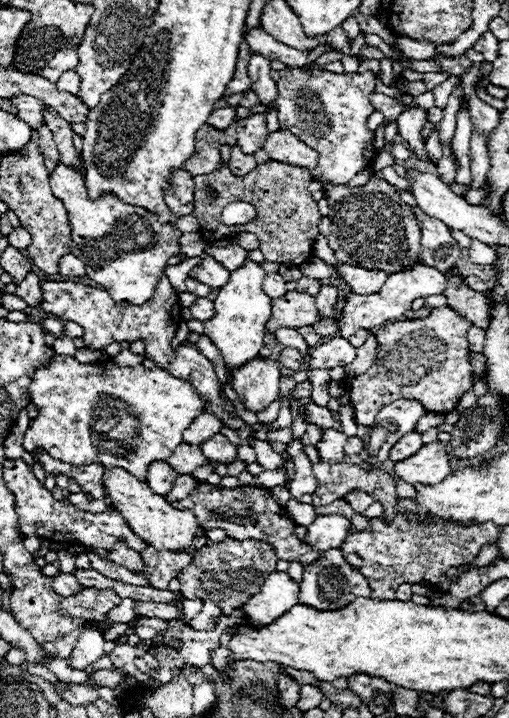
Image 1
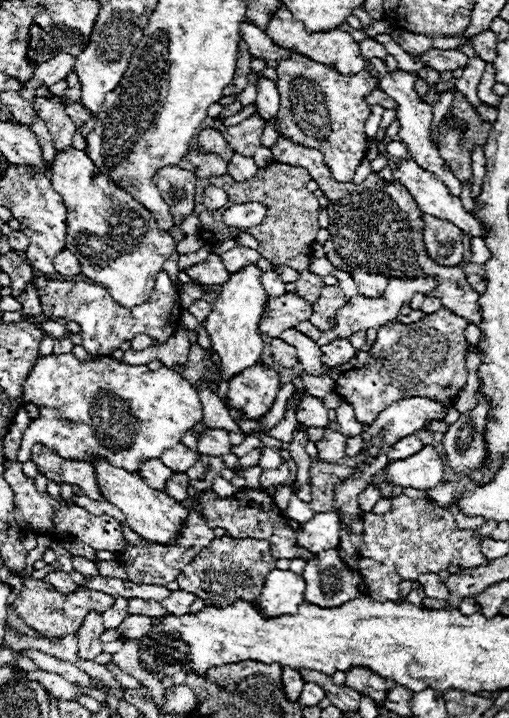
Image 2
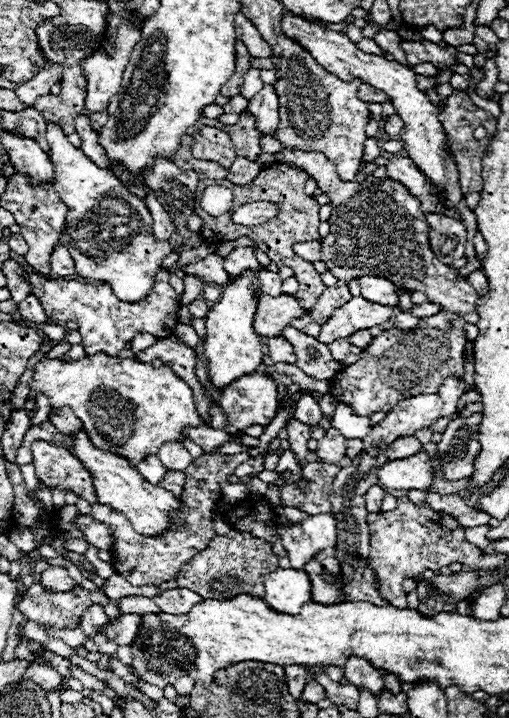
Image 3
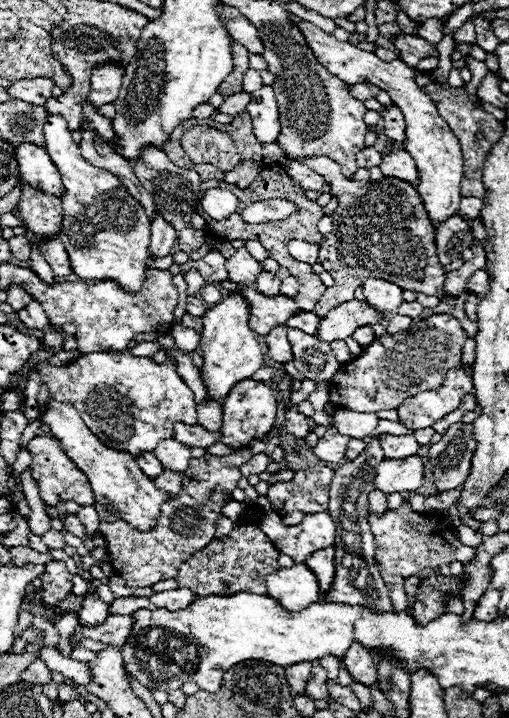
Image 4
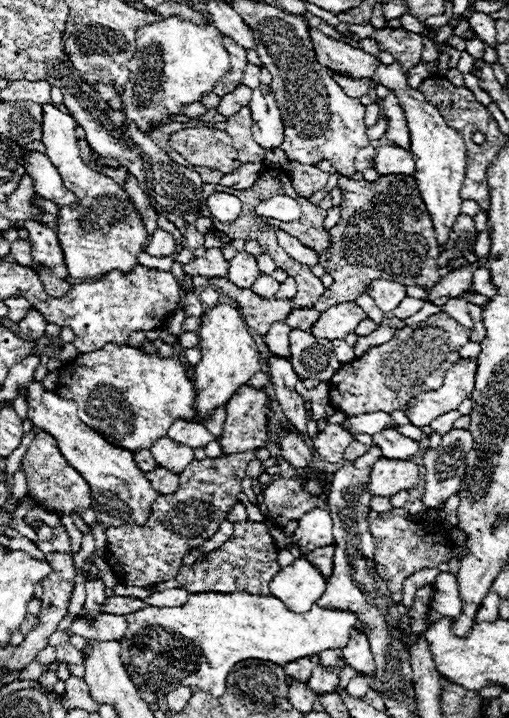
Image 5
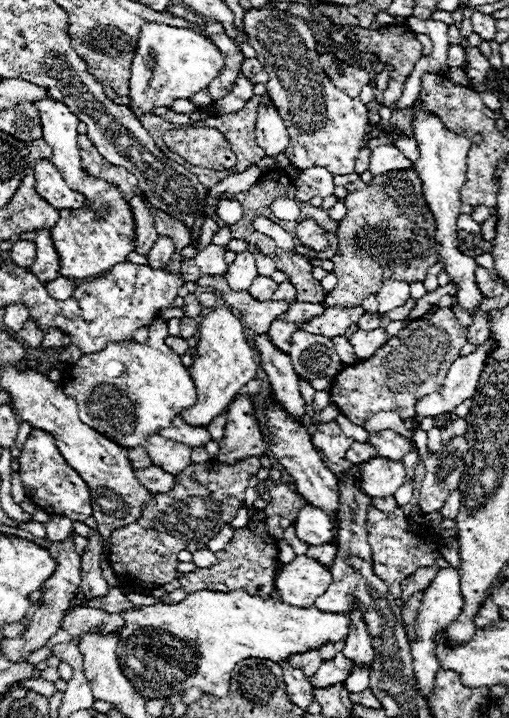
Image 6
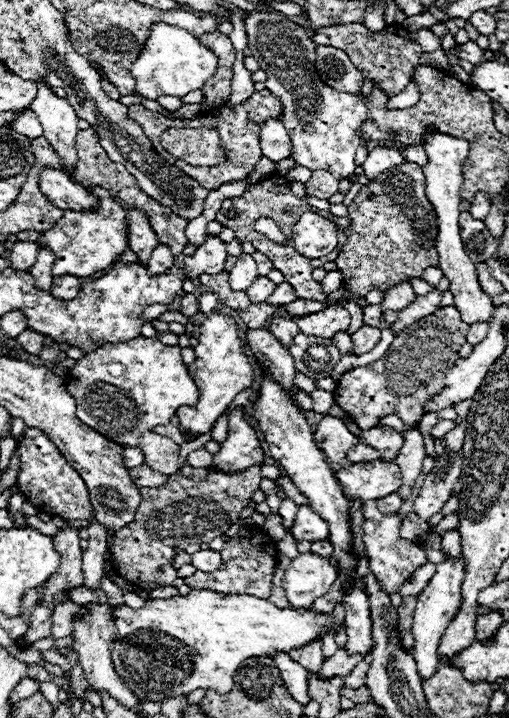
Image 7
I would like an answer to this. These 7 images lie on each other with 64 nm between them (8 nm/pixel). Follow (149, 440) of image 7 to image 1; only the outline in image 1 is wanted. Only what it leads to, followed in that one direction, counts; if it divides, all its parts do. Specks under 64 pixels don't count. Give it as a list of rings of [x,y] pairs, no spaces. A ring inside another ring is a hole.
[[[180,444],[170,458],[166,460],[166,464],[170,464],[178,474],[190,474],[194,468],[198,468],[200,464],[204,464],[204,454],[198,446],[190,446],[190,444]]]

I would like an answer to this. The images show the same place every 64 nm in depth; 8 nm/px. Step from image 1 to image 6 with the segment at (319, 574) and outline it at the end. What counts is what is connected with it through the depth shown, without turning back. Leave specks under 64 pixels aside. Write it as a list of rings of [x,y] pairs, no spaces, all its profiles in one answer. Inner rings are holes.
[[[322,544],[322,546],[310,546],[310,550],[306,552],[310,558],[320,560],[322,564],[326,564],[328,568],[332,566],[334,558],[336,558],[336,546],[334,544]]]

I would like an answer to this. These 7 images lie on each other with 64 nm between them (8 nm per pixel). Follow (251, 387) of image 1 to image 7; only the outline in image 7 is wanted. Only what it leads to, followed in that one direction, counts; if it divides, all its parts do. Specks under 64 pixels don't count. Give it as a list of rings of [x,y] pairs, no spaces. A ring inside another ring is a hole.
[[[236,408],[230,416],[228,438],[220,444],[220,450],[214,454],[214,468],[226,474],[238,474],[250,466],[264,464],[264,452],[256,438],[252,426],[244,420],[242,408]]]

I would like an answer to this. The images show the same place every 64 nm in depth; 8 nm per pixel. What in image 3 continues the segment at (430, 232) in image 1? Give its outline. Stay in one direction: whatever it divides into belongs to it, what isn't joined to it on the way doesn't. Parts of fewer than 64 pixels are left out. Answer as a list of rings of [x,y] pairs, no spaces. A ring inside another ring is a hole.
[[[426,214],[426,220],[430,224],[430,248],[434,248],[438,260],[450,266],[456,258],[462,258],[466,226],[460,220],[438,214]]]

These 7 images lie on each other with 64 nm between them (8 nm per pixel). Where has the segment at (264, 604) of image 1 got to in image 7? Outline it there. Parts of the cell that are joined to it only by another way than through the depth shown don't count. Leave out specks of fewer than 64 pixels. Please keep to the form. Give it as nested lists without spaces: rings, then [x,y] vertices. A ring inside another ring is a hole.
[[[300,554],[296,556],[284,578],[284,590],[288,602],[296,608],[310,608],[312,602],[330,592],[332,584],[338,578],[338,570],[330,564],[328,558],[318,554]]]

